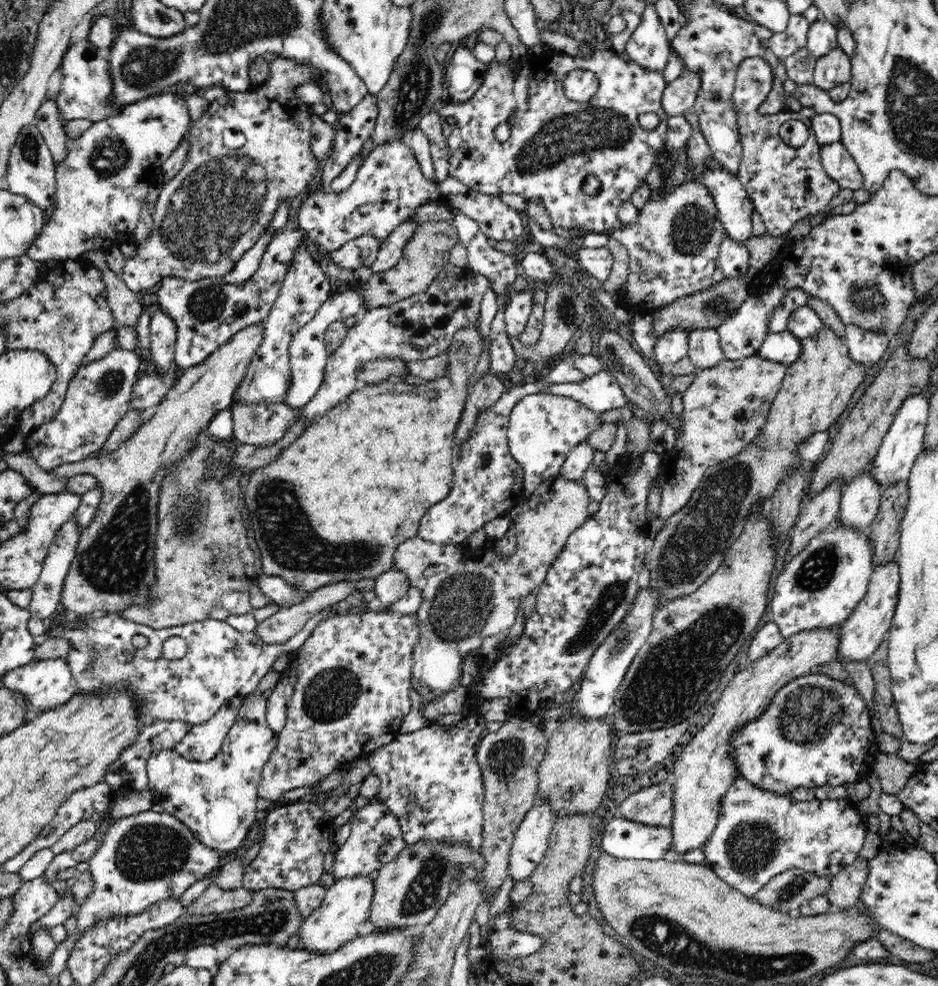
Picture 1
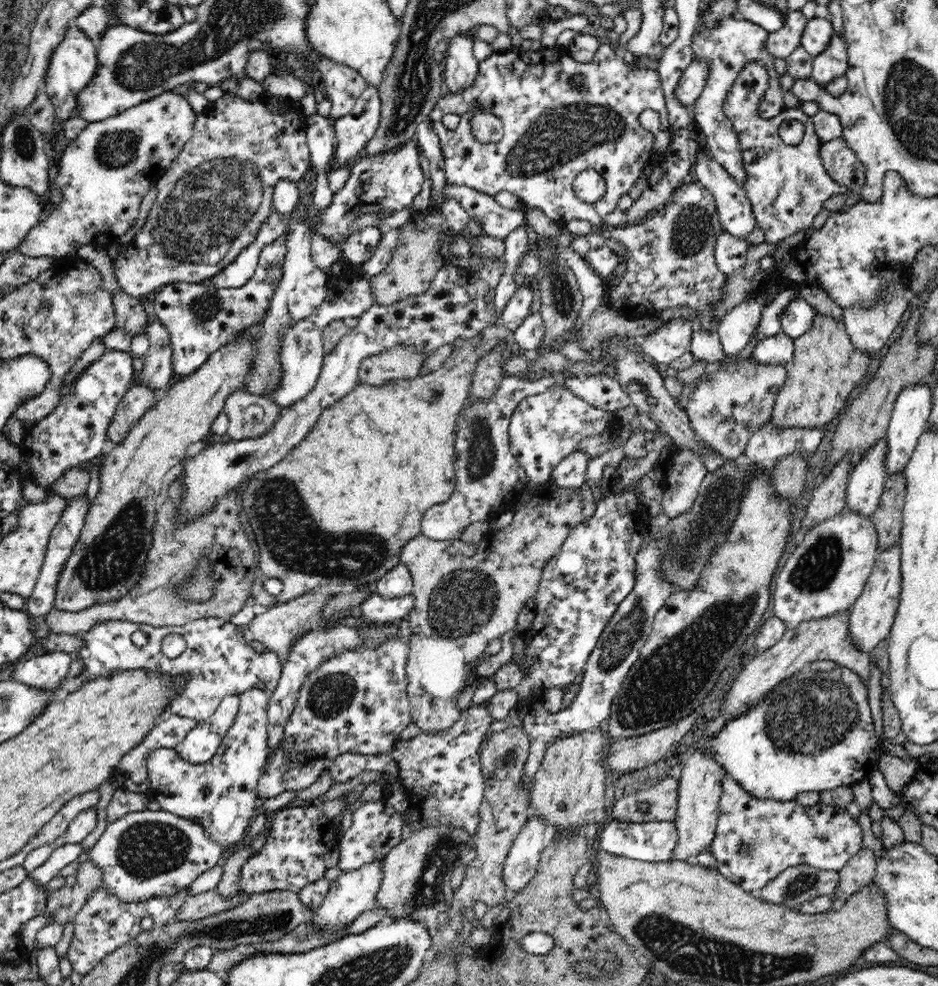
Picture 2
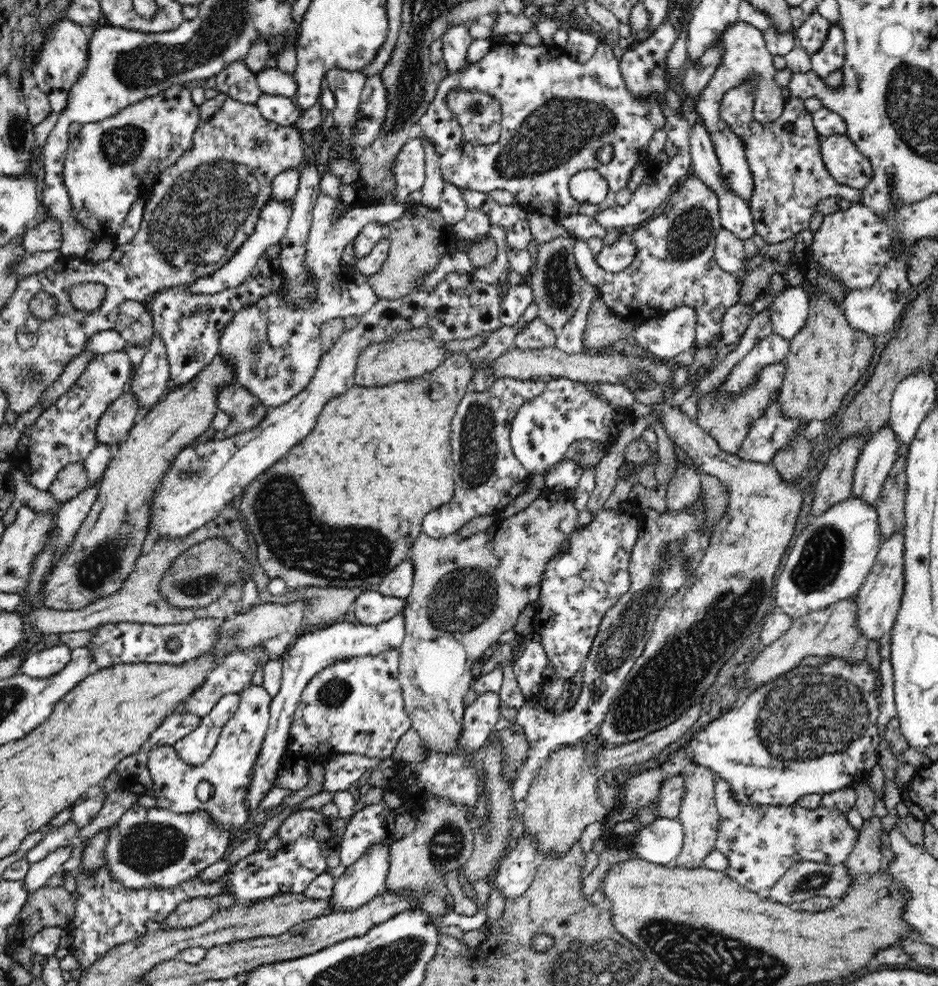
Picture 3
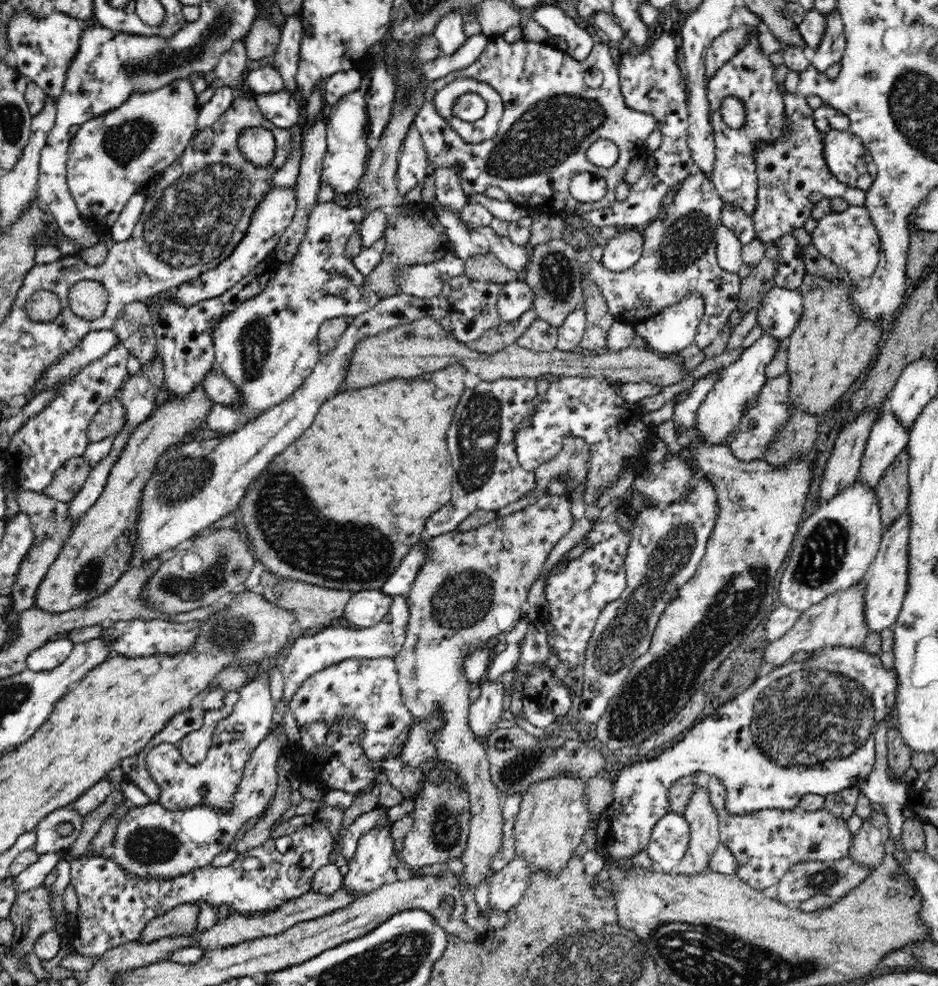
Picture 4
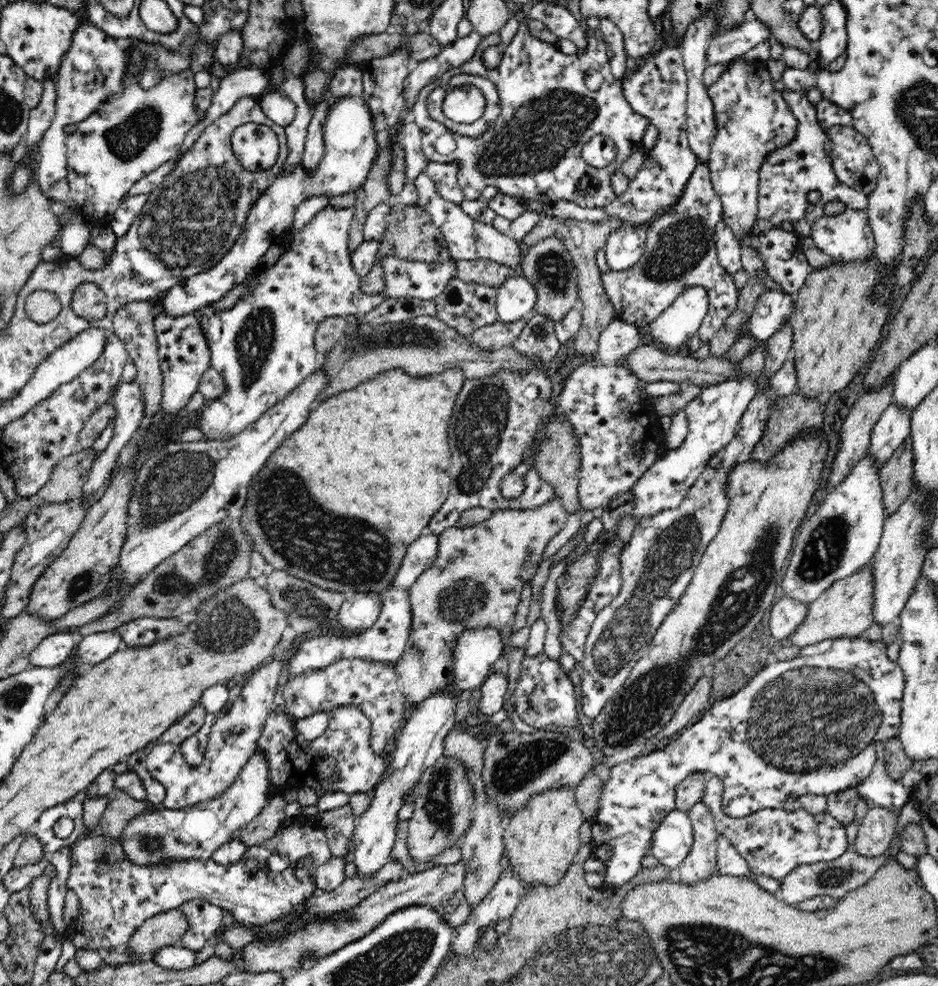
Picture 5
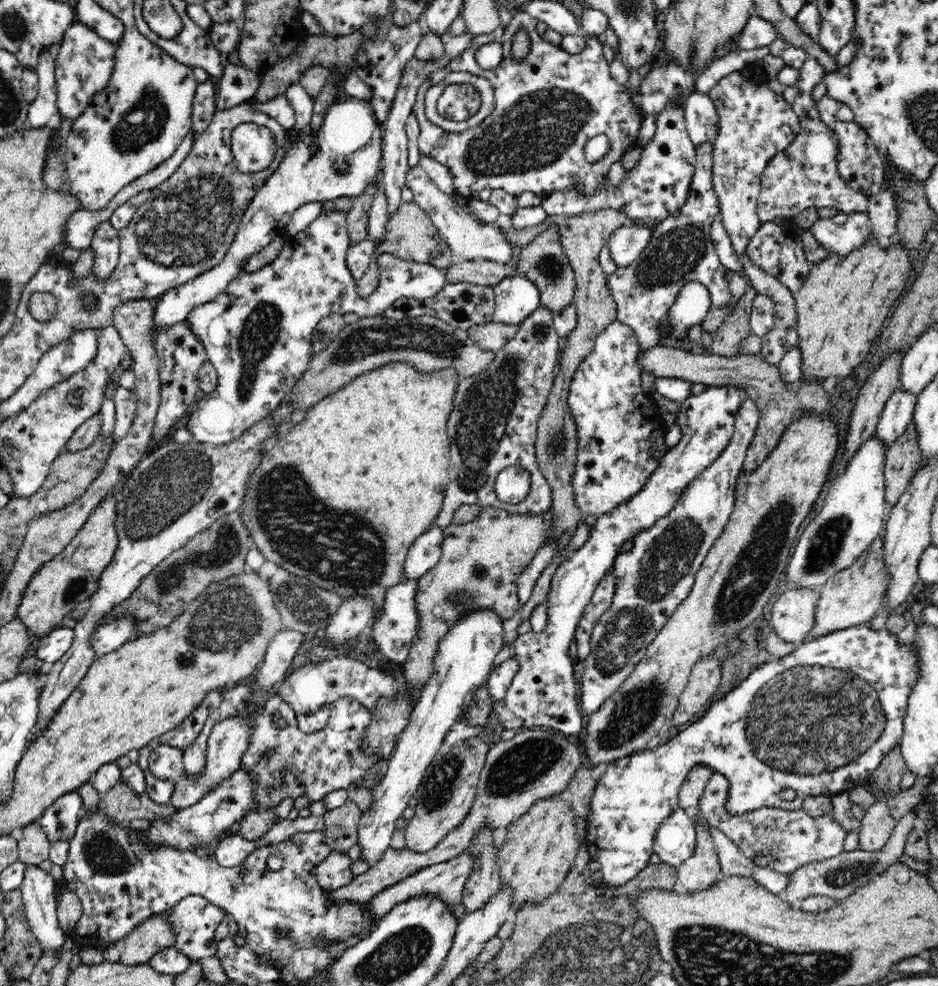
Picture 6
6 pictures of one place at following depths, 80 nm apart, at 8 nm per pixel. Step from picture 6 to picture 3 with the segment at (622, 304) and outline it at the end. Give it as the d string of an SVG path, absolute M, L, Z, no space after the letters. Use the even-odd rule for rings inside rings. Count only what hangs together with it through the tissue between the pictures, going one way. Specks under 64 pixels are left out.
M691 175L684 181L669 201L645 222L636 228L621 231L635 247L634 260L620 272L609 273L599 268L595 262L594 252L587 245L587 240L577 239L574 244L574 256L581 276L587 283L594 284L603 302L616 314L628 322L649 320L659 317L666 311L676 310L682 306L690 306L696 312L697 344L710 344L714 336L720 335L720 326L725 313L739 303L741 289L738 279L733 273L723 271L714 258L716 236L723 229L719 217L719 203L716 194Z

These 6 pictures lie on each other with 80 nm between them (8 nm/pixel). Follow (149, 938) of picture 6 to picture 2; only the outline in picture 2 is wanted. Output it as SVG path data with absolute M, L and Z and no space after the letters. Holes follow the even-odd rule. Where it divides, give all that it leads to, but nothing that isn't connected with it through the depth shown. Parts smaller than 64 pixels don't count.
M217 889L208 890L208 892L199 895L187 896L174 921L190 920L190 922L193 922L193 920L200 920L200 918L236 908L246 902L246 898L247 896L242 892L238 892L230 898L224 898L220 896Z

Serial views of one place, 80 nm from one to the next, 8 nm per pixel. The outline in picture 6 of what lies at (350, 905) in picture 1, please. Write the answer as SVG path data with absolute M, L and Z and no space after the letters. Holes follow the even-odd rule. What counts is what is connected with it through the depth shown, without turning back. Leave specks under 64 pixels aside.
M490 609L474 611L464 615L461 621L458 621L440 641L440 652L434 660L436 672L434 672L432 680L428 682L428 686L424 688L424 692L414 702L415 705L409 715L409 726L398 734L393 754L385 767L381 769L380 784L372 792L372 804L366 812L362 813L358 822L356 844L360 847L359 858L370 867L382 860L383 854L390 848L390 840L392 840L396 820L401 817L402 811L406 810L413 802L414 794L417 792L420 782L422 782L425 770L437 756L442 755L444 738L446 738L452 726L463 717L471 692L475 688L486 685L491 670L494 668L494 660L500 649L503 648L504 629L502 629L502 625L494 611Z

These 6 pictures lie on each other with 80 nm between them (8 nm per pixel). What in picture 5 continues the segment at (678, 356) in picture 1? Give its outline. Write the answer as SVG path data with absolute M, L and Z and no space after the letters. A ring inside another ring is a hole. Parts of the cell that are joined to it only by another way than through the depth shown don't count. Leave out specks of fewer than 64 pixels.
M702 286L687 288L671 306L664 310L660 317L656 317L653 322L646 324L644 330L652 338L652 342L662 344L666 351L682 350L684 345L694 336L698 335L699 327L704 318L708 316L709 297L706 289Z

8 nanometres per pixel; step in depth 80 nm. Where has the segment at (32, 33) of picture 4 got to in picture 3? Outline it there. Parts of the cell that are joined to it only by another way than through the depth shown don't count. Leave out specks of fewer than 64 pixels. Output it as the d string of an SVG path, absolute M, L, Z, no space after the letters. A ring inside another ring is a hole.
M70 19L58 21L51 30L51 35L37 56L37 63L31 70L37 87L42 89L49 98L49 103L56 113L60 114L67 105L70 89L85 75L88 59L91 30L82 27Z

